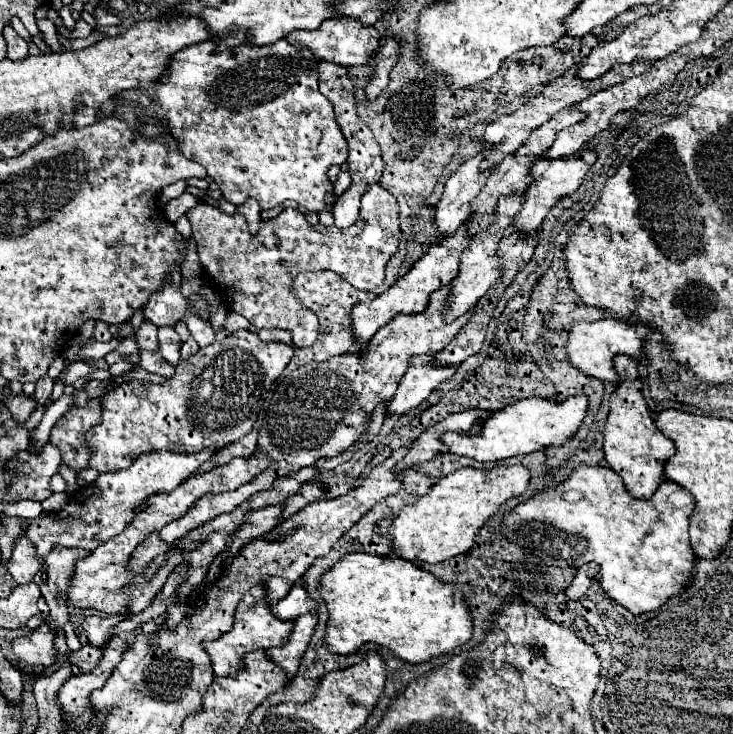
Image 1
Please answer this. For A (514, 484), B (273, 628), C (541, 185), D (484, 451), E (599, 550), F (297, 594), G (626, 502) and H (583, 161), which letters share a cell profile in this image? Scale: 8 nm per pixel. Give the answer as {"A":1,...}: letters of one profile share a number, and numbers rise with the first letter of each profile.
{"A":1,"B":2,"C":3,"D":4,"E":5,"F":6,"G":5,"H":3}

